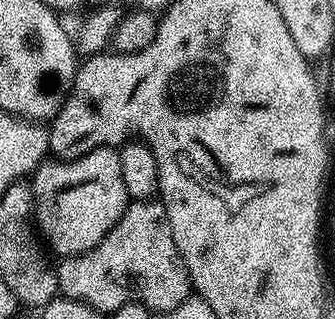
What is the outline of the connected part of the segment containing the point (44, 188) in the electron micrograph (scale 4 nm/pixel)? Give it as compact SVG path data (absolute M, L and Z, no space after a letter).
M111 147L94 149L72 161L44 160L29 184L34 197L34 224L46 248L51 248L59 259L76 257L97 247L129 204L121 180L121 159Z

